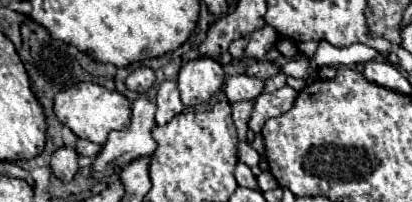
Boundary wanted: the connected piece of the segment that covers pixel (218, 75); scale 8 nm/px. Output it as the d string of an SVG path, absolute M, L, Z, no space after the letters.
M193 59L179 71L179 93L187 107L209 101L223 85L225 73L215 59Z

